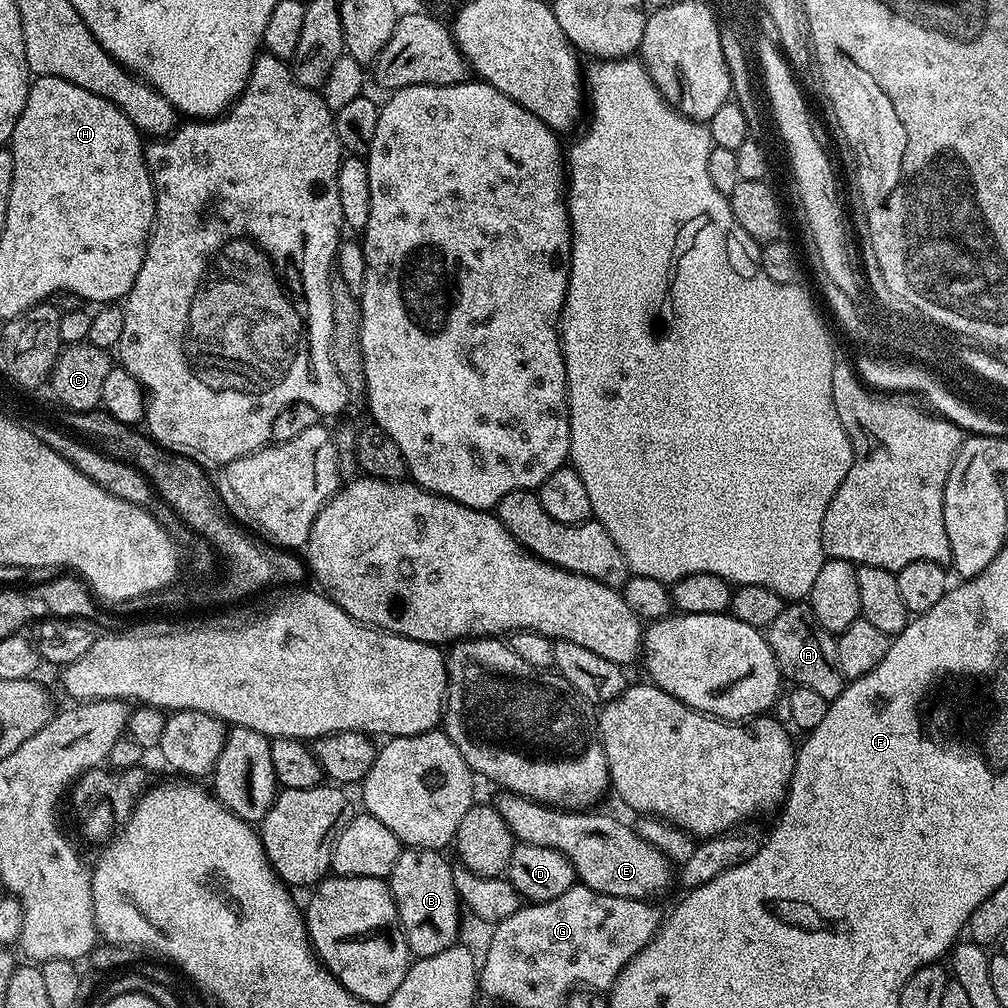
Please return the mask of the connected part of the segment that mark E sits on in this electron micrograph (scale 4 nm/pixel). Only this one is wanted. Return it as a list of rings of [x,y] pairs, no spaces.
[[[500,795],[504,796],[494,800],[494,807],[510,826],[513,837],[521,844],[546,846],[566,854],[579,883],[590,890],[631,900],[648,900],[667,890],[671,864],[661,852],[638,838],[631,823],[623,824],[618,817],[597,810],[565,810],[538,804],[527,796]]]

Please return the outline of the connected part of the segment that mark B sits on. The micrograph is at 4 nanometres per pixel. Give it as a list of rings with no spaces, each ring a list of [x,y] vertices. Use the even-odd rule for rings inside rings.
[[[405,847],[398,854],[398,862],[394,862],[394,870],[386,877],[392,897],[396,903],[396,918],[404,937],[408,943],[409,953],[413,957],[439,954],[454,943],[457,943],[460,932],[460,912],[462,903],[460,896],[454,888],[454,879],[451,873],[452,864],[444,857],[443,851],[435,848],[409,848]]]

